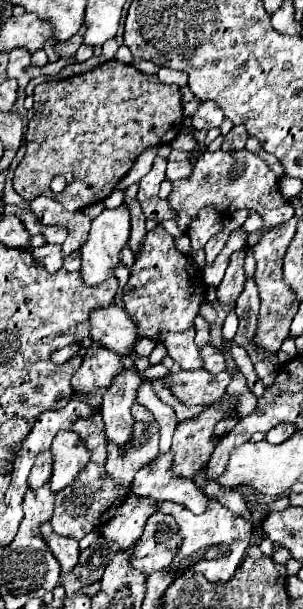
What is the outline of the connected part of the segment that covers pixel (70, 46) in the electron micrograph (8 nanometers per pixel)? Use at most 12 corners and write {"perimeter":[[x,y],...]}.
{"perimeter":[[84,24],[76,36],[54,46],[60,56],[74,56],[84,42]]}

